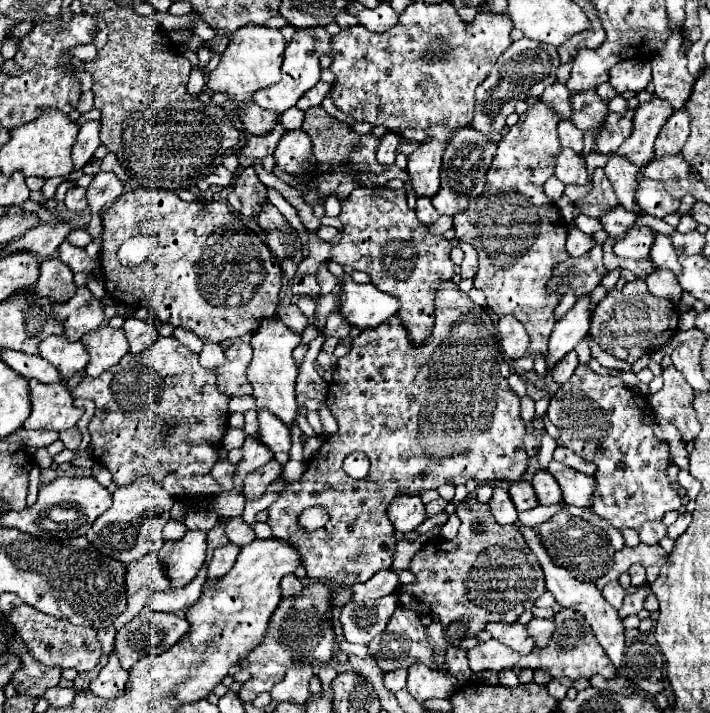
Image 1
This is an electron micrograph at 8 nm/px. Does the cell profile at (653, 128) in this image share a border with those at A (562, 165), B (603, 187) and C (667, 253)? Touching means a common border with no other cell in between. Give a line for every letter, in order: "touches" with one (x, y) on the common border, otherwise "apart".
A: apart
B: apart
C: apart

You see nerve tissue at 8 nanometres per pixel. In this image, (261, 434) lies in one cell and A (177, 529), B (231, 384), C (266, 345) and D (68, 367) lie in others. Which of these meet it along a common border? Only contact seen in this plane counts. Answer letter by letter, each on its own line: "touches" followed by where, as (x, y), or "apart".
A: apart
B: apart
C: touches (275, 415)
D: apart

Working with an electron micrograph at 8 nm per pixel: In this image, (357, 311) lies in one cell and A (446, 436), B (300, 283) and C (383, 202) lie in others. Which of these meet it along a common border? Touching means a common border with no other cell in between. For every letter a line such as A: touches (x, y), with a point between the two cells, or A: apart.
A: touches (380, 323)
B: apart
C: touches (388, 293)

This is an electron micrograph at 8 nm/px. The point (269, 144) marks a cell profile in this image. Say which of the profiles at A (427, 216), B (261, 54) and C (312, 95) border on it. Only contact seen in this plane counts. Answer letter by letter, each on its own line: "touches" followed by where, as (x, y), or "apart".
A: apart
B: touches (265, 132)
C: apart

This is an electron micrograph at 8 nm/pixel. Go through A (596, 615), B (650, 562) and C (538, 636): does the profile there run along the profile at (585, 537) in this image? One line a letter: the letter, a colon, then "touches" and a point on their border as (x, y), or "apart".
A: touches (559, 564)
B: touches (609, 569)
C: apart

